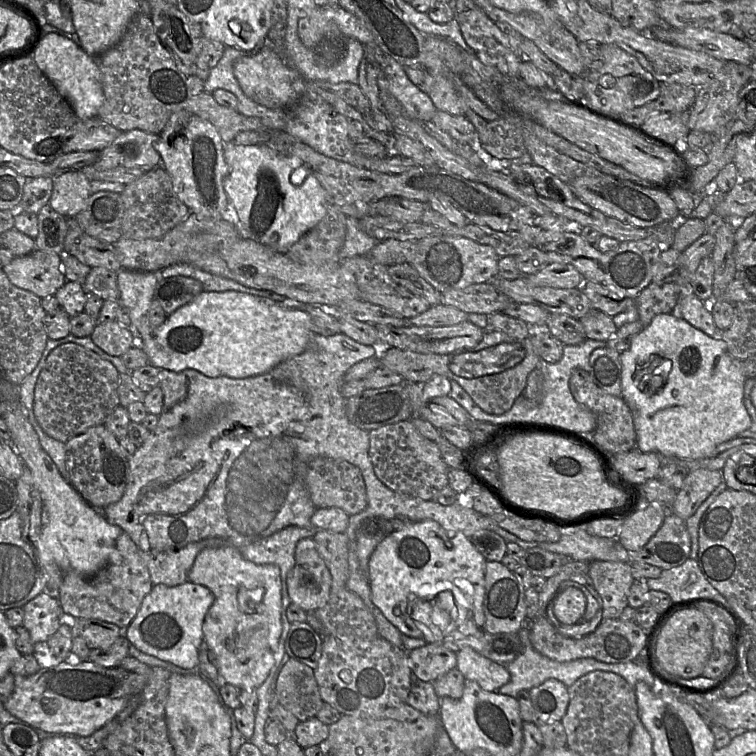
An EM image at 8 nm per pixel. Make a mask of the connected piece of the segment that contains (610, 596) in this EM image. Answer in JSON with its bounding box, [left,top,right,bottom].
[588,561,634,619]

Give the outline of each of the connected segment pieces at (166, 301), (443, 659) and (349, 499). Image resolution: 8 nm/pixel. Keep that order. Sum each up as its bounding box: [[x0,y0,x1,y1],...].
[[154,276,203,315],[408,643,456,682],[306,457,368,515]]

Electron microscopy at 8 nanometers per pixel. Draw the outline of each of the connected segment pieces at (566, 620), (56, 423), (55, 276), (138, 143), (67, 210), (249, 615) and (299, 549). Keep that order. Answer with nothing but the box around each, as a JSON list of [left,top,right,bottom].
[[553,586,587,625],[34,343,120,444],[2,249,67,299],[93,130,162,170],[50,169,90,217],[188,544,282,690],[287,537,331,611]]

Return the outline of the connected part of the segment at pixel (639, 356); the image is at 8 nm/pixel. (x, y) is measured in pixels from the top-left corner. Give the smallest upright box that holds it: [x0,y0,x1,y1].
[620,312,751,459]

